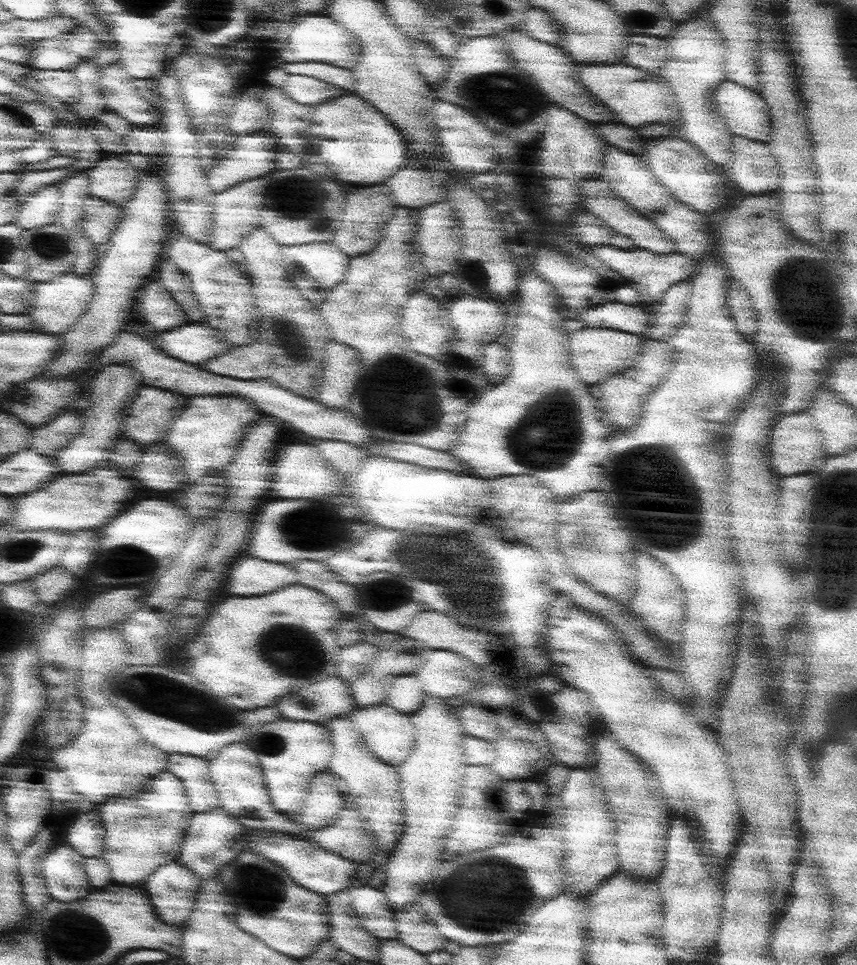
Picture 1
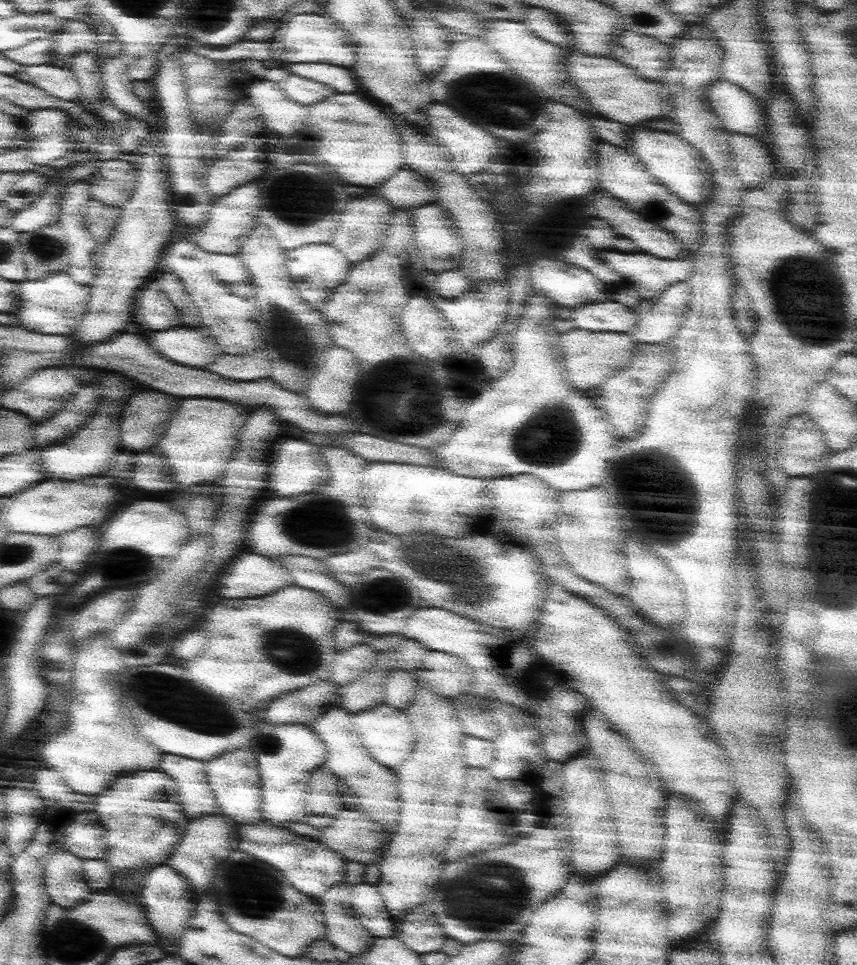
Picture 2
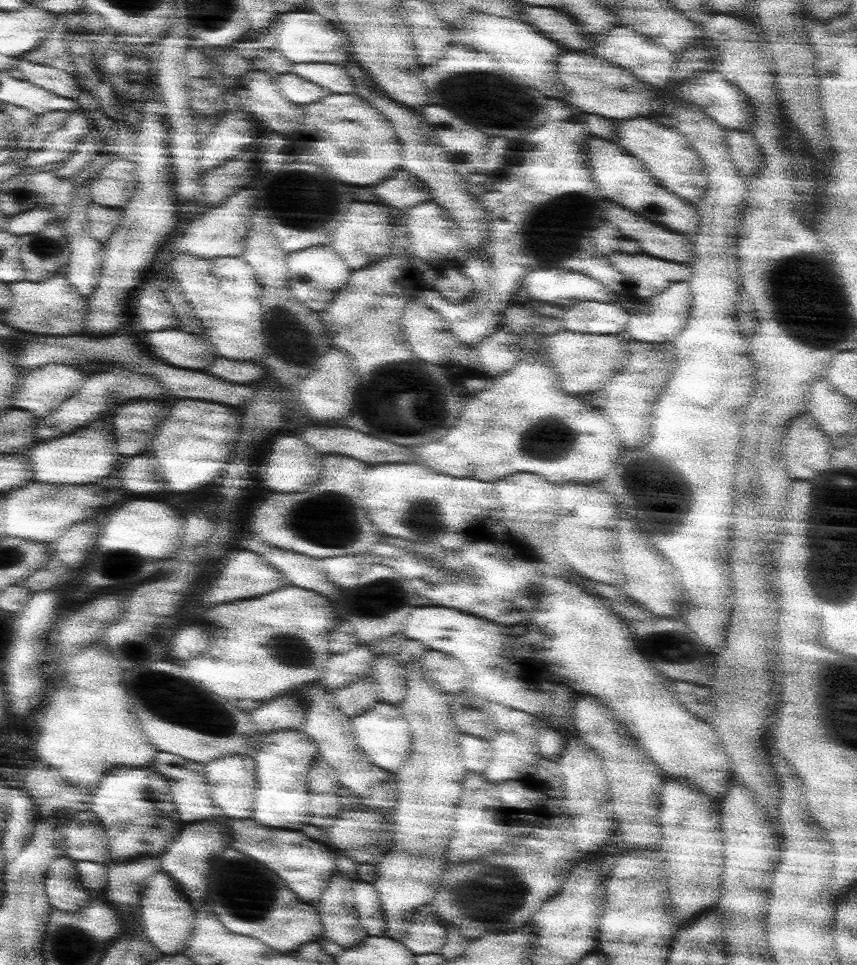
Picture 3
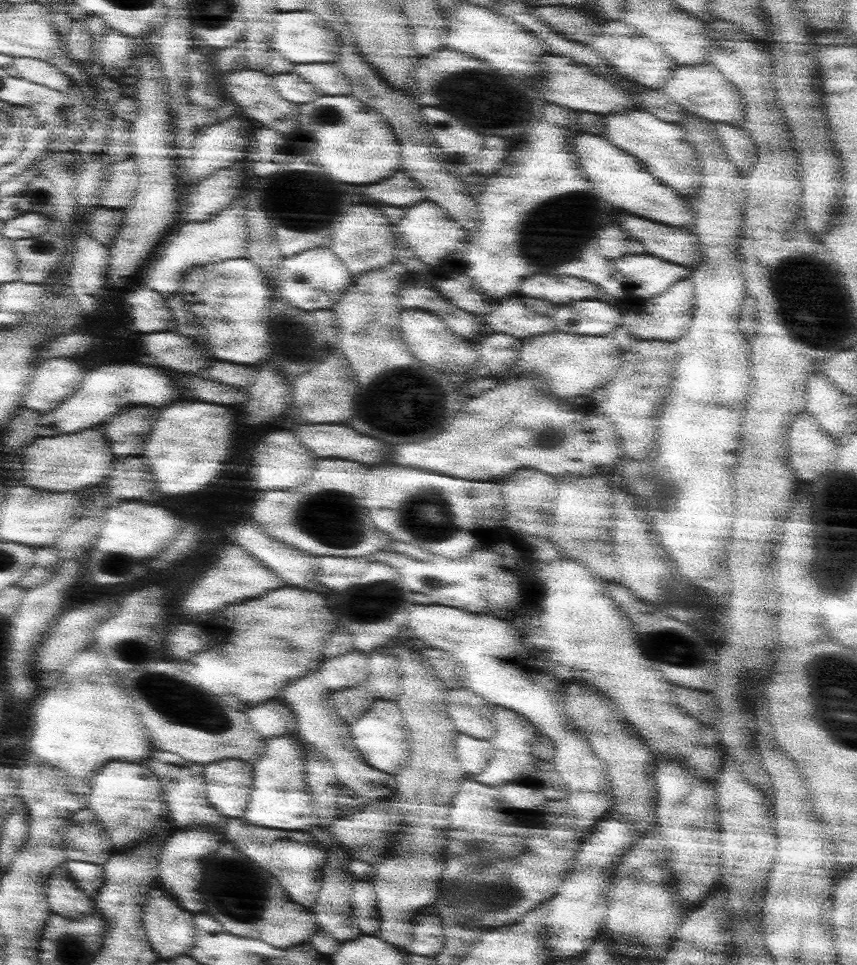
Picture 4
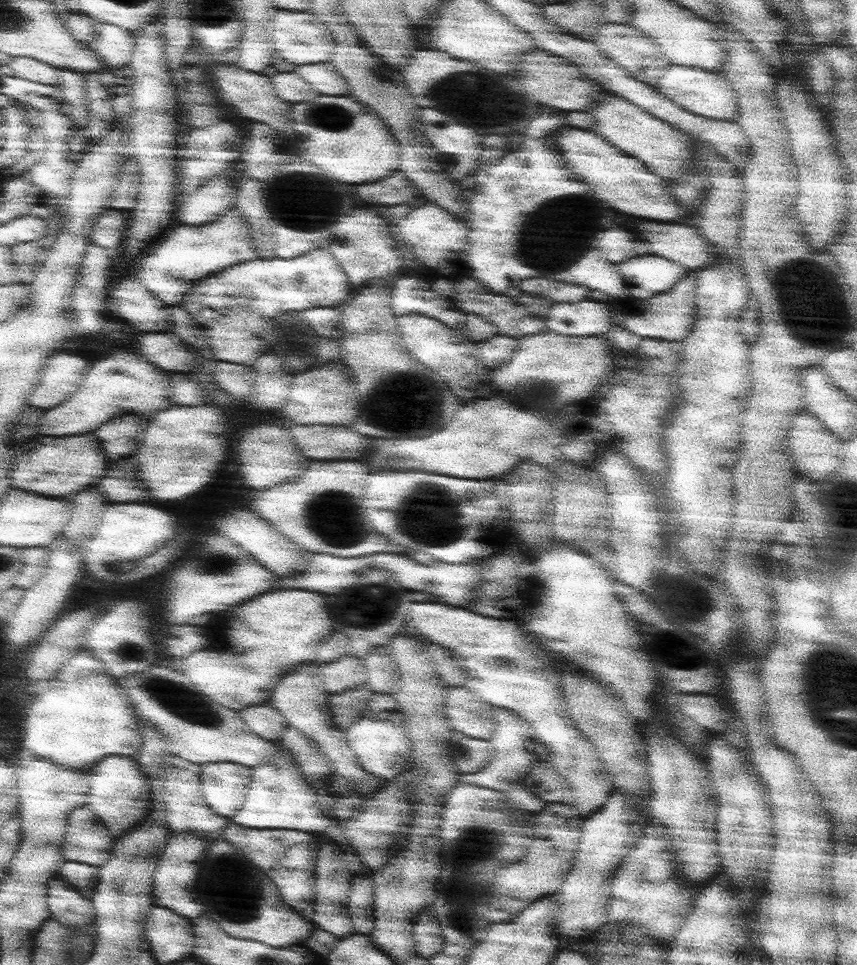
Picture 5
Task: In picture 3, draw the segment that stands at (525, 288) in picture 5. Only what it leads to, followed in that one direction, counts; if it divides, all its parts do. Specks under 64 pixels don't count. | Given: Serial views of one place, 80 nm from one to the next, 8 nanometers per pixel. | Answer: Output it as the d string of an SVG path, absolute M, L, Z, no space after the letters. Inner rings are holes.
M537 268L531 270L524 278L522 278L522 286L526 288L526 292L532 299L554 303L561 305L563 308L580 304L588 300L596 300L598 302L612 302L612 298L608 300L606 296L607 288L599 279L592 278L590 275L559 268Z

